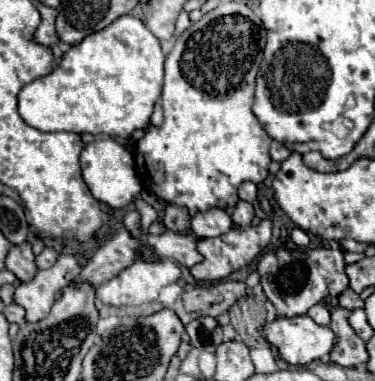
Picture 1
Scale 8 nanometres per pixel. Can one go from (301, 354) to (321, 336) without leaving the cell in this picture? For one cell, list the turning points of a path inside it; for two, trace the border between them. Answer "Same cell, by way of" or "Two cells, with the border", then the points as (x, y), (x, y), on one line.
Same cell, by way of (314, 352)

